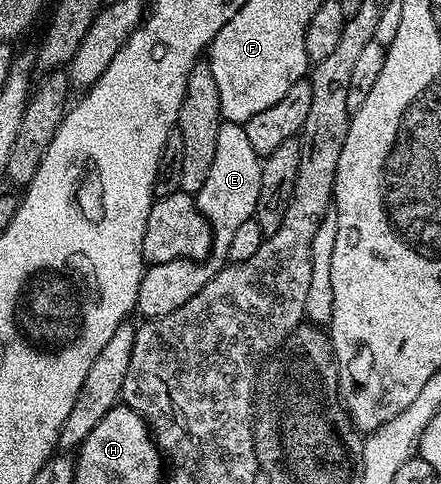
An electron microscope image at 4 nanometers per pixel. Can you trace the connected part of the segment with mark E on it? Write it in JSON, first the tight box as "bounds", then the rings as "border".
{"bounds":[136,121,262,319],"border":[[[221,121],[218,128],[218,148],[214,148],[214,160],[206,175],[206,184],[194,196],[196,207],[204,213],[212,225],[212,253],[203,260],[179,258],[166,264],[149,265],[148,271],[141,273],[136,287],[136,310],[144,313],[145,319],[161,318],[174,308],[182,308],[190,296],[202,292],[206,284],[228,262],[230,239],[246,220],[254,217],[258,204],[260,187],[260,164],[262,158],[254,152],[243,125],[238,122]]]}

